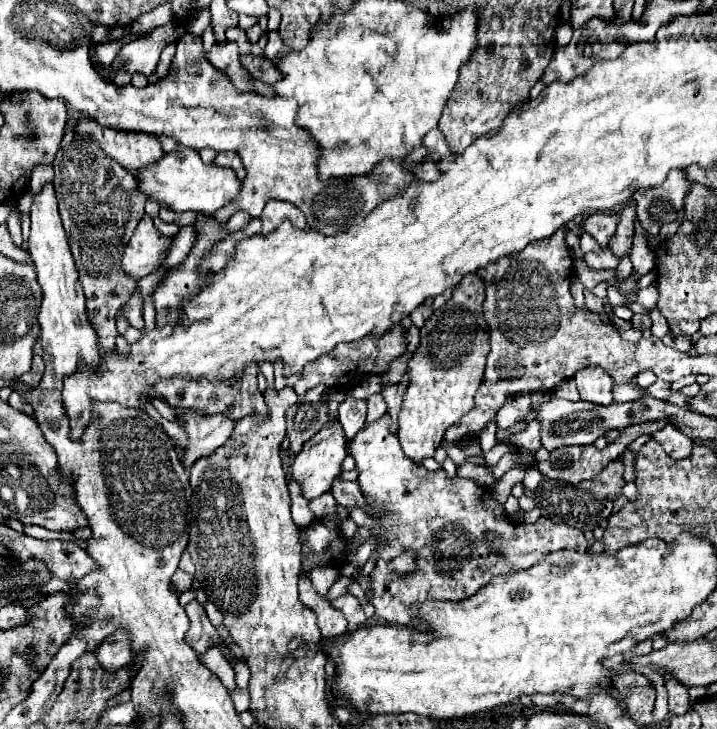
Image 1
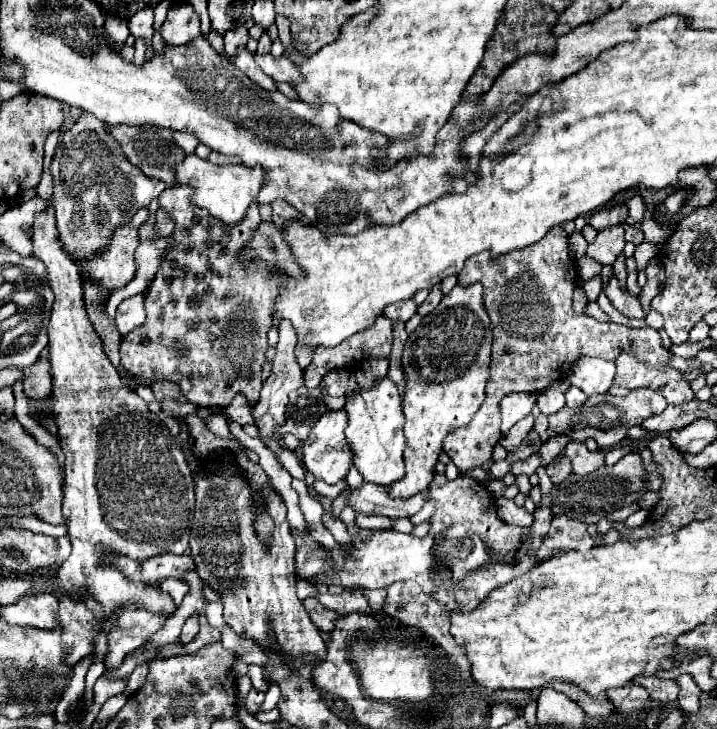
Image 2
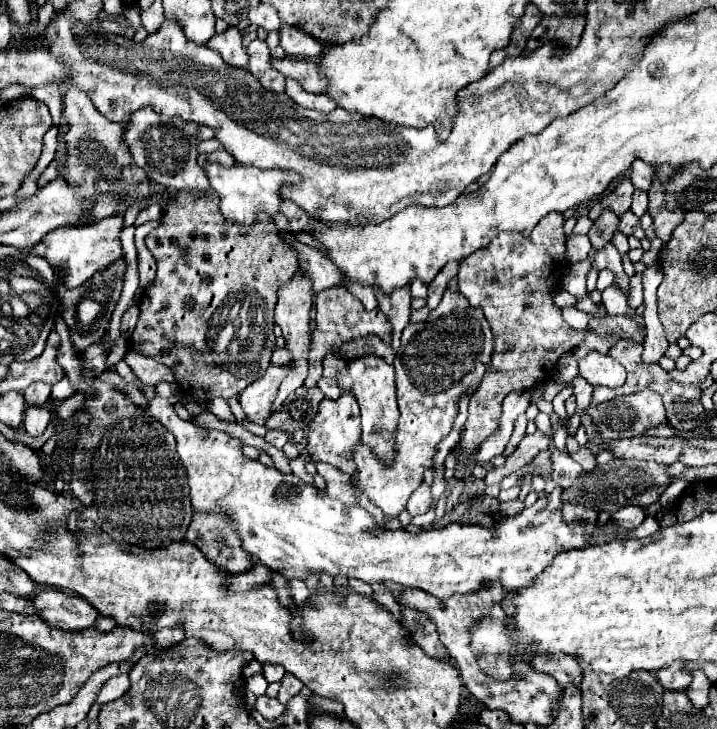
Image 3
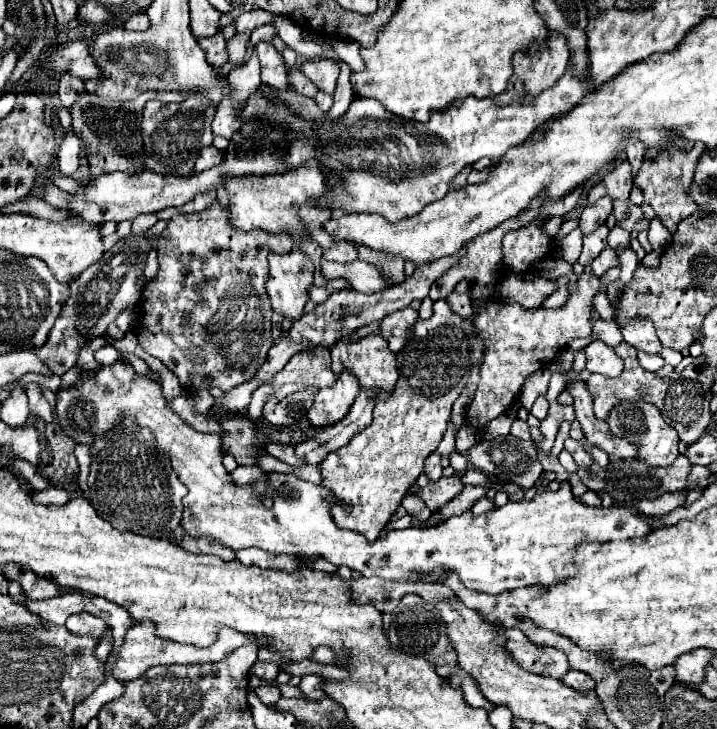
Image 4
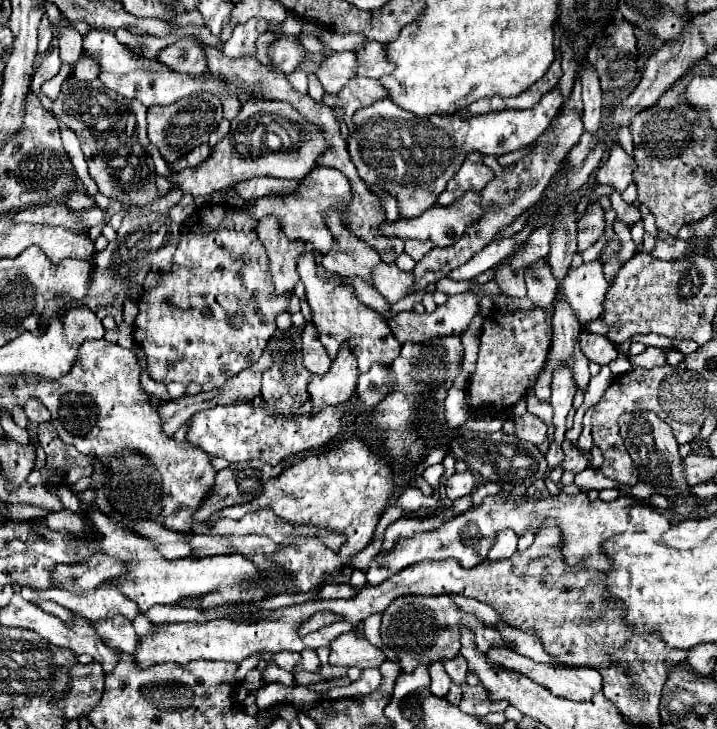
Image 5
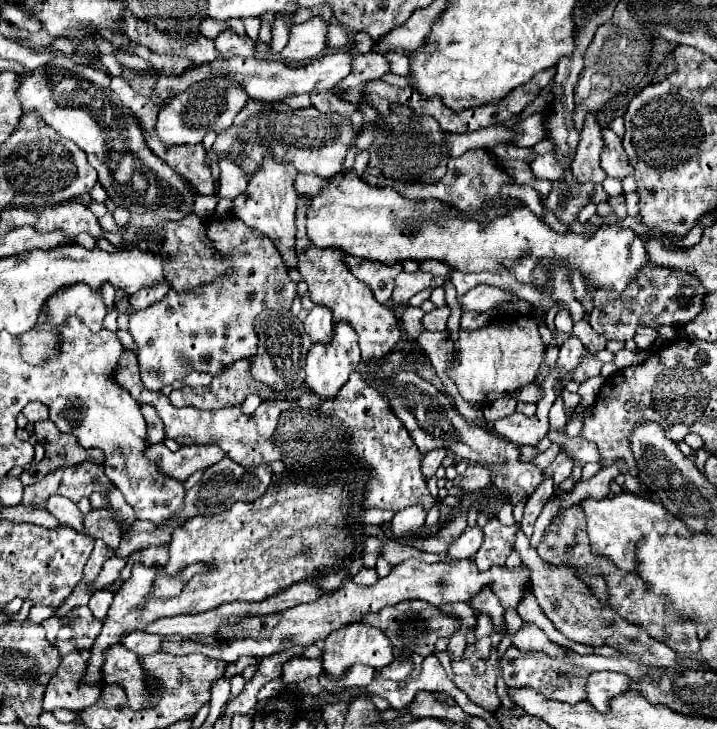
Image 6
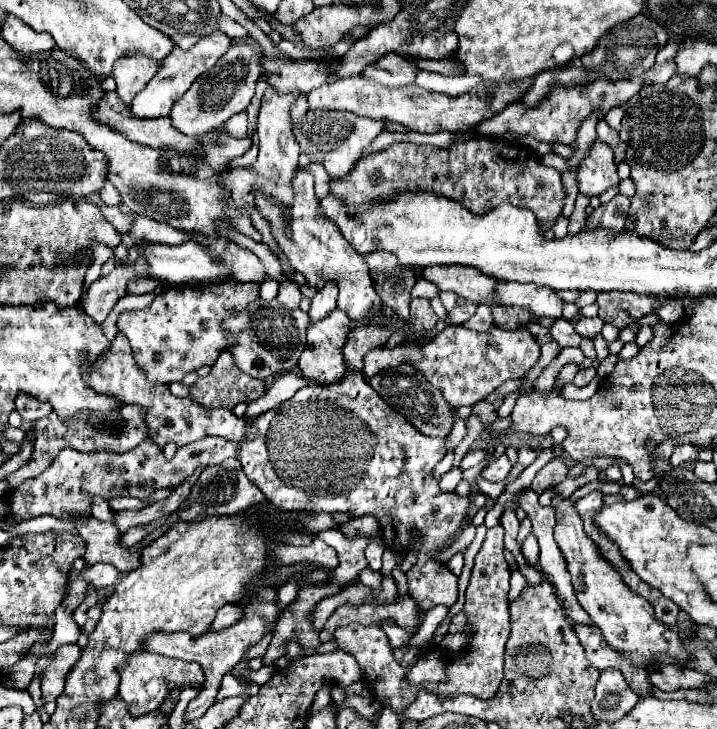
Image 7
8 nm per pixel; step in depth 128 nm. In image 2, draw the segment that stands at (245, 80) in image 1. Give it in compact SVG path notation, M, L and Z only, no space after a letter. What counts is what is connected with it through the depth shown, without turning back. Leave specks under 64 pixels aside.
M244 46L238 48L236 56L232 56L230 62L236 64L236 68L242 70L242 72L244 72L252 82L256 82L260 88L264 88L264 90L274 90L274 88L276 88L276 86L274 86L274 80L272 80L270 76L266 76L266 74L256 66L252 52L248 52Z

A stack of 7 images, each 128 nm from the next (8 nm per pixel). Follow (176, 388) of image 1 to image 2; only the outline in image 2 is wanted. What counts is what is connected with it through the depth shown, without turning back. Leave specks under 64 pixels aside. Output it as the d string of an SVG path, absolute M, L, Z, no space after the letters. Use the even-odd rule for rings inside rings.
M170 186L160 194L160 208L164 208L172 218L174 218L174 248L166 254L162 268L158 270L154 282L150 284L148 292L146 292L146 322L144 326L128 332L122 338L120 344L120 356L122 356L122 366L138 380L142 380L142 376L148 376L150 382L160 382L160 380L170 380L174 384L180 386L182 394L188 398L188 402L200 406L200 408L226 408L232 398L236 394L242 394L250 406L254 406L260 400L260 388L262 388L262 364L264 364L264 354L268 350L268 331L272 328L272 296L276 296L276 288L272 288L272 284L268 284L268 280L264 280L264 260L256 258L250 260L248 264L240 264L238 262L238 250L242 248L242 244L246 244L246 240L252 236L252 232L256 230L256 226L260 224L260 216L258 216L258 206L252 204L246 212L246 218L236 222L236 224L220 224L220 220L212 220L212 216L208 216L208 212L204 212L202 208L196 208L194 204L188 204L188 190L180 188L180 186ZM174 344L184 344L184 348L188 348L188 360L176 360L176 346Z

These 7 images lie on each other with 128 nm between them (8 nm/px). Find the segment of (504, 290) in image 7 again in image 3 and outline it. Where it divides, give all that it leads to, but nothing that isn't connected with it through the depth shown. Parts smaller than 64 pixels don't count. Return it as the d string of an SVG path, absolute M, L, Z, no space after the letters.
M332 286L314 298L316 306L316 328L312 332L310 340L310 352L308 352L308 364L310 368L322 368L322 360L326 354L336 354L336 350L344 344L350 342L352 338L362 338L368 334L376 334L382 340L390 340L390 322L380 310L366 312L362 302L354 298L346 288Z

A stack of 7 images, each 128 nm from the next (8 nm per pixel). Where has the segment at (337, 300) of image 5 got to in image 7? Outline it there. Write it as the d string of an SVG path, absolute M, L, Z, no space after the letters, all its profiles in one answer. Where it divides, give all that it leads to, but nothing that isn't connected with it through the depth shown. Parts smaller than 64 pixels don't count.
M300 168L296 172L294 184L294 196L296 204L292 206L290 214L290 224L292 224L292 238L284 236L284 212L280 208L272 208L272 204L260 204L260 214L272 224L272 234L276 242L280 244L282 252L288 256L290 264L304 274L310 286L322 288L326 282L338 284L338 308L344 310L352 322L360 322L366 316L380 314L382 316L382 300L378 298L374 290L374 282L368 274L368 266L364 256L352 252L350 244L340 236L340 230L326 220L324 216L320 218L320 208L318 208L318 198L314 196L314 178Z

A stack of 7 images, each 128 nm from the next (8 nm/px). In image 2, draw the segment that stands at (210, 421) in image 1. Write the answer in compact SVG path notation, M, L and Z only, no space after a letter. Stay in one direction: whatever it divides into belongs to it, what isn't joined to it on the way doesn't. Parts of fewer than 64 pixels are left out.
M234 396L234 400L230 402L230 406L226 406L224 412L232 422L238 422L240 426L254 424L252 408L248 408L248 404L244 404L244 396Z

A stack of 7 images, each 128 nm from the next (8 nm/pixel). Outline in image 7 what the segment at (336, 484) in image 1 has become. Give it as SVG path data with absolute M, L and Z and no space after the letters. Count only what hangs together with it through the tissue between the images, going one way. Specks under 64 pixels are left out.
M504 454L504 456L500 456L498 460L490 462L490 464L482 470L480 476L484 476L484 478L490 480L490 482L500 482L500 480L506 480L506 478L508 478L510 470L512 470L512 464L510 464L508 456Z

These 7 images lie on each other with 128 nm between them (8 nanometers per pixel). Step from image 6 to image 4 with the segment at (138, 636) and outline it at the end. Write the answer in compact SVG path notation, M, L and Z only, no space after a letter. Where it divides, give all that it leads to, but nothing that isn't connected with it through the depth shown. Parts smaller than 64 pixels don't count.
M78 612L78 614L68 616L66 628L68 628L72 634L78 634L78 636L84 636L84 634L104 636L104 634L108 632L108 624L106 624L102 618L90 614L90 612Z

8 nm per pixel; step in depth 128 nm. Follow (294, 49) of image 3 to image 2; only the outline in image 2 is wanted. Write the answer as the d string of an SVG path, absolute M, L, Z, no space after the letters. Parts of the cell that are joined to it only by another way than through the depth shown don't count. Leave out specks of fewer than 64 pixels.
M276 14L276 28L278 28L278 38L280 38L280 42L284 44L284 48L294 48L288 20L286 20L282 14Z

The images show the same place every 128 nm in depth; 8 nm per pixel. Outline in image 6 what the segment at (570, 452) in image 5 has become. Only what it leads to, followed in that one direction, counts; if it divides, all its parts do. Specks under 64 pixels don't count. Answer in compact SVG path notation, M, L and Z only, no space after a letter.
M562 450L556 460L550 464L550 472L552 472L552 478L554 478L554 484L558 486L560 482L564 482L566 478L572 476L572 468L574 468L574 460Z

